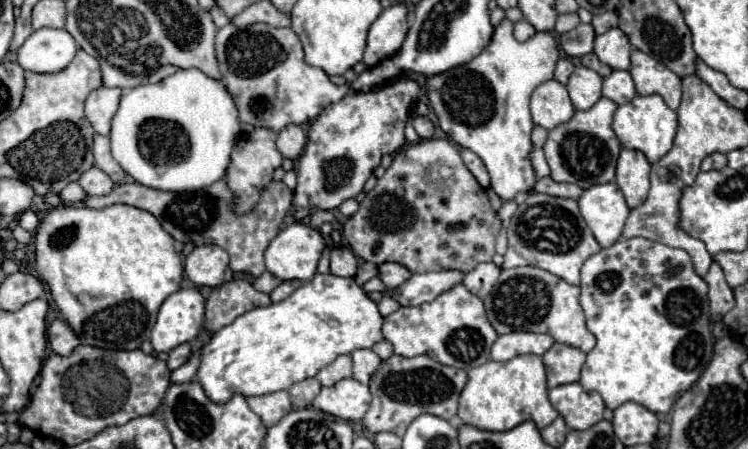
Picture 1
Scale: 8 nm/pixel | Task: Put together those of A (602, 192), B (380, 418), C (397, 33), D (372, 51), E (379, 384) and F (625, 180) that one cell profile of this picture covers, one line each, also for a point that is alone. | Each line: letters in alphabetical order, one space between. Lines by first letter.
A
B E
C D
F

